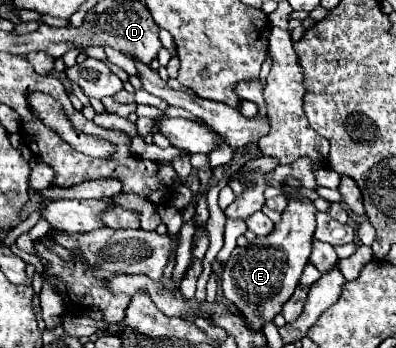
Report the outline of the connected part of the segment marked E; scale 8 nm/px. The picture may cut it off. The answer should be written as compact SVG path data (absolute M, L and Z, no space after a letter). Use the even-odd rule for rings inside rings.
M287 199L289 205L271 235L257 237L245 247L235 247L223 267L221 289L227 301L231 301L243 313L251 329L261 329L265 321L271 321L281 311L283 303L293 295L311 255L317 209L307 199Z

